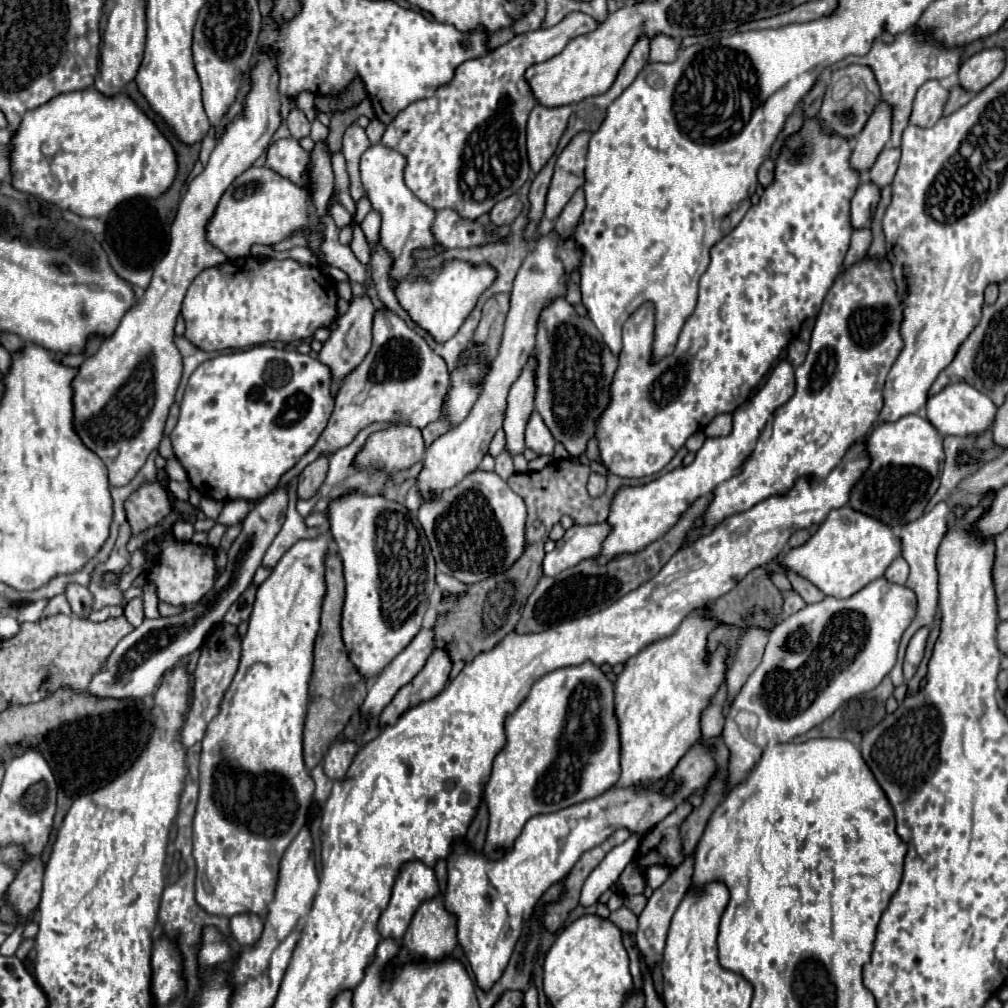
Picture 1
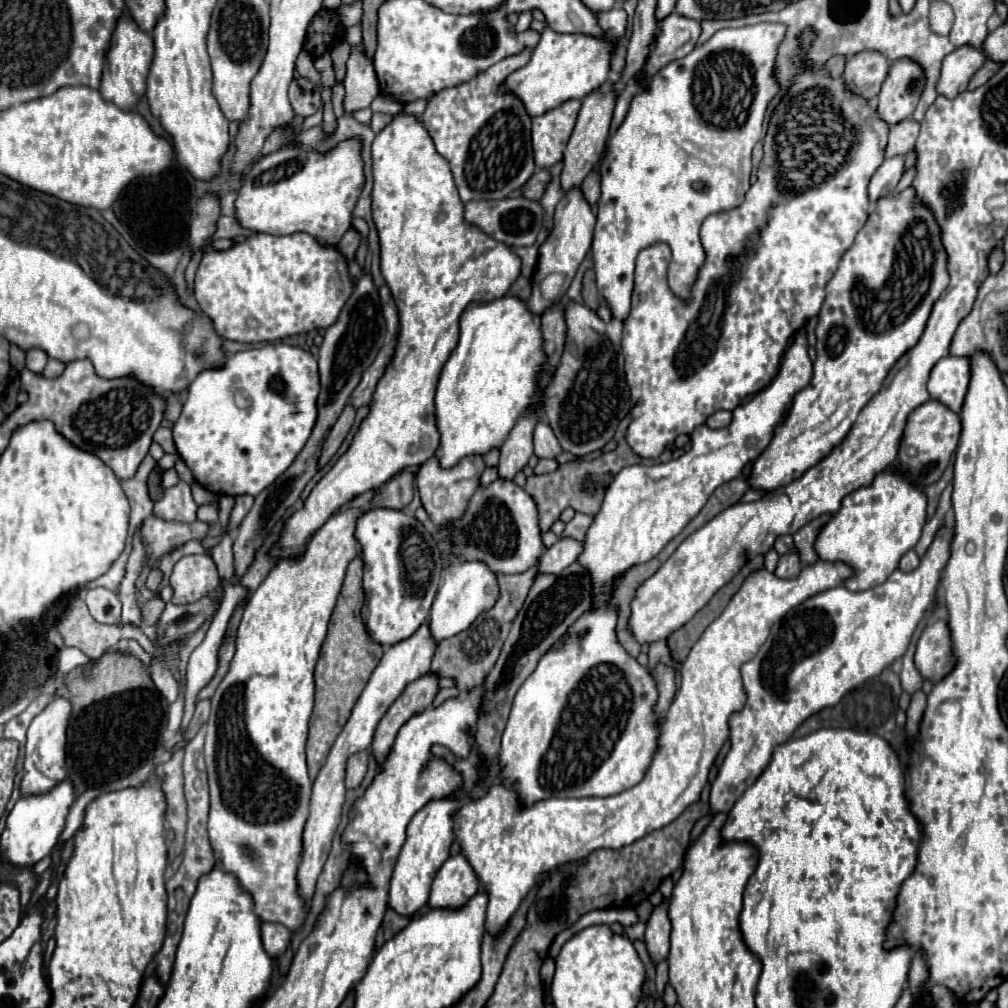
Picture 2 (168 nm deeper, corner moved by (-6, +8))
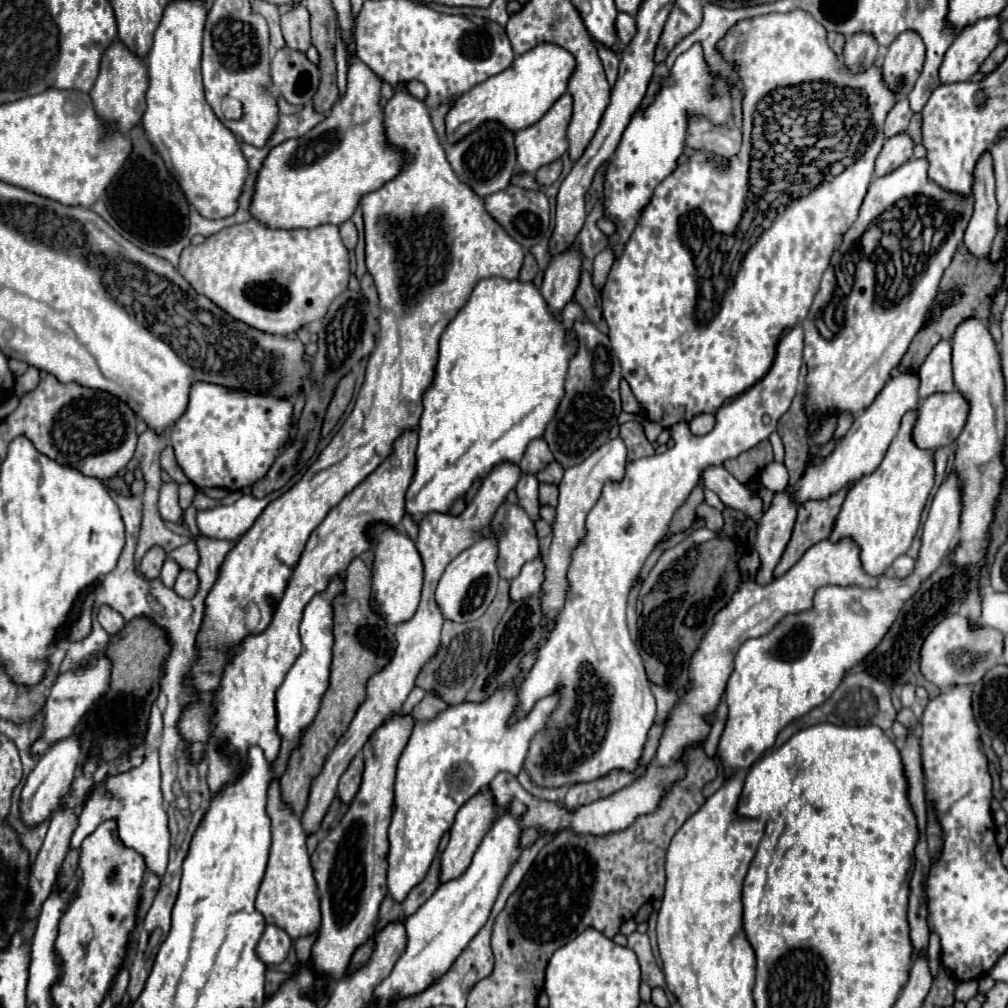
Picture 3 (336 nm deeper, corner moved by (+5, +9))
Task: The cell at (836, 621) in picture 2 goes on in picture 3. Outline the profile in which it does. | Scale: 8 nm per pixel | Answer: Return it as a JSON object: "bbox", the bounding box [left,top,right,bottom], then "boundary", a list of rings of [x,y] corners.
{"bbox":[719,472,961,776],"boundary":[[[951,472],[933,498],[923,526],[917,566],[909,578],[885,576],[877,588],[869,590],[855,586],[825,586],[815,594],[811,610],[785,616],[769,634],[747,640],[741,646],[735,658],[735,670],[727,682],[729,716],[719,742],[725,776],[731,776],[737,768],[749,768],[775,744],[777,734],[791,720],[823,704],[839,686],[845,672],[859,664],[859,660],[879,644],[883,632],[887,632],[891,620],[895,620],[895,612],[903,606],[903,600],[919,588],[919,584],[943,562],[945,552],[953,548],[953,542],[957,542],[961,510],[961,480],[957,472]]]}

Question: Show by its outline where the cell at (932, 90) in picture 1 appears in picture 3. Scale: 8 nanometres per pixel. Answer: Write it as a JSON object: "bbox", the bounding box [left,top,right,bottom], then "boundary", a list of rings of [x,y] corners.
{"bbox":[939,16,1001,84],"boundary":[[[991,16],[991,18],[979,20],[973,26],[963,28],[963,32],[953,40],[939,68],[941,82],[949,84],[949,82],[969,80],[979,70],[983,60],[999,44],[1001,40],[999,28],[1001,28],[999,16]]]}

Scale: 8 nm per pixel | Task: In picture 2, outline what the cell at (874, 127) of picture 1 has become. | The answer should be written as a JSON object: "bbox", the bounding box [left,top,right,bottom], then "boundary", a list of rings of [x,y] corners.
{"bbox":[878,61,924,125],"boundary":[[[894,61],[878,95],[878,117],[888,125],[896,125],[912,117],[924,89],[924,81],[922,69],[918,69],[914,61]]]}

